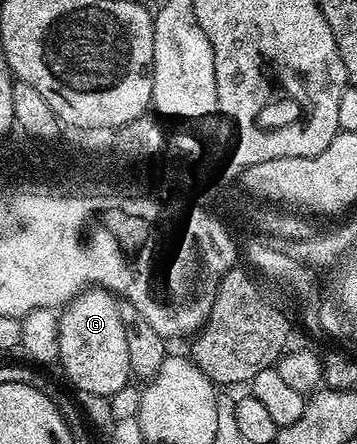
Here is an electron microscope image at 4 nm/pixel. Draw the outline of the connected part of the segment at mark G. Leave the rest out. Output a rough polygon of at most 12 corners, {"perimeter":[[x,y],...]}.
{"perimeter":[[86,287],[58,317],[58,361],[78,393],[132,381],[118,301]]}

